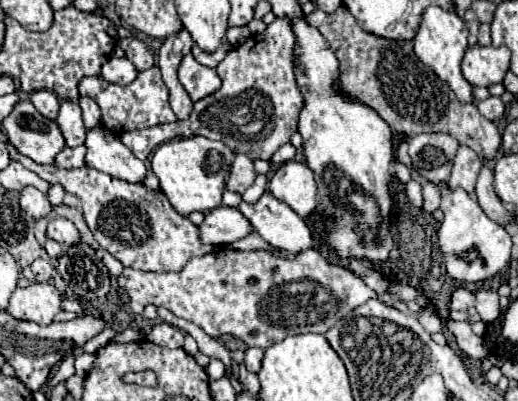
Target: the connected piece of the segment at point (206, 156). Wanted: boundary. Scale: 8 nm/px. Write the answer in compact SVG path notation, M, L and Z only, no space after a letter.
M204 136L176 138L158 146L152 154L152 172L160 180L160 190L170 200L172 208L188 216L192 212L210 212L222 204L224 178L234 160L234 152L224 142L214 142Z

